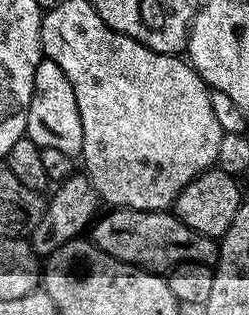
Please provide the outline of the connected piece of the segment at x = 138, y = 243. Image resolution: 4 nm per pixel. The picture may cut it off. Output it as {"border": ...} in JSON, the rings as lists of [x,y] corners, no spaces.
{"border":[[[114,208],[107,216],[101,216],[93,221],[88,232],[89,239],[100,250],[104,250],[104,254],[123,260],[125,264],[137,264],[149,272],[166,274],[177,264],[196,262],[213,265],[218,259],[219,241],[192,230],[192,226],[184,226],[184,222],[180,222],[173,211],[145,212]]]}

